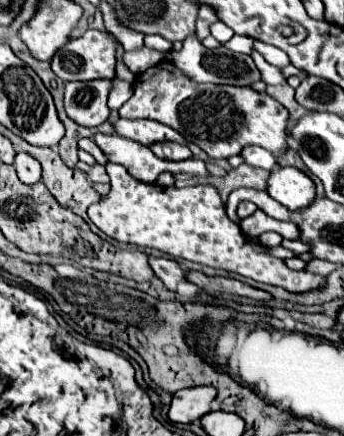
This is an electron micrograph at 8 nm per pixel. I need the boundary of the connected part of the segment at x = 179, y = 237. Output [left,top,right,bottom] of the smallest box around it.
[87,163,323,293]

